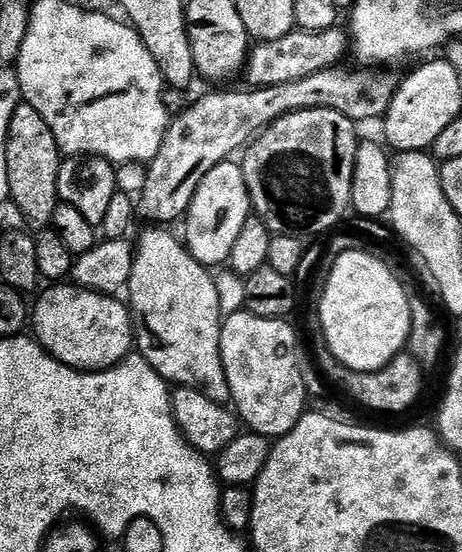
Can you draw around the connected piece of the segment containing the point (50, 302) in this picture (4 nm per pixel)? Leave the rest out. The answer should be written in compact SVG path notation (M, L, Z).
M64 284L49 285L49 290L37 300L36 307L31 307L30 326L33 326L33 328L36 329L36 334L34 333L35 341L39 342L40 345L43 346L44 351L47 352L47 354L51 354L52 357L59 360L62 364L73 366L76 370L102 370L106 366L116 365L116 363L119 362L121 358L125 357L125 355L127 355L134 346L133 331L130 329L130 318L126 313L125 307L123 305L120 307L119 304L115 302L117 300L115 297L109 296L105 293L96 293L92 290L77 289L77 287L72 284L67 284L68 286L60 285Z

